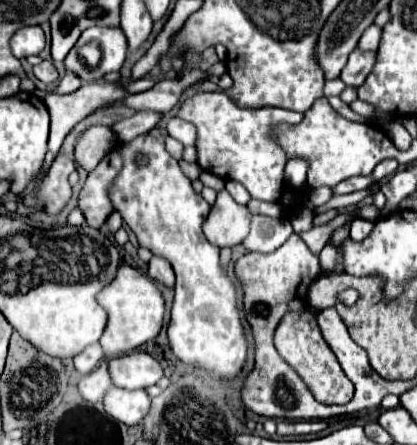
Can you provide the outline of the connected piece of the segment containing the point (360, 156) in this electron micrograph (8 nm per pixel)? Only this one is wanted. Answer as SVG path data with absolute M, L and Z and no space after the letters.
M318 99L312 105L312 109L304 113L300 125L276 127L276 137L280 139L280 145L284 147L288 159L294 157L308 159L310 167L306 175L306 189L318 189L324 185L334 187L348 177L370 175L374 167L388 157L400 161L400 151L396 151L396 145L380 127L372 123L348 121L346 117L332 109L328 99Z

